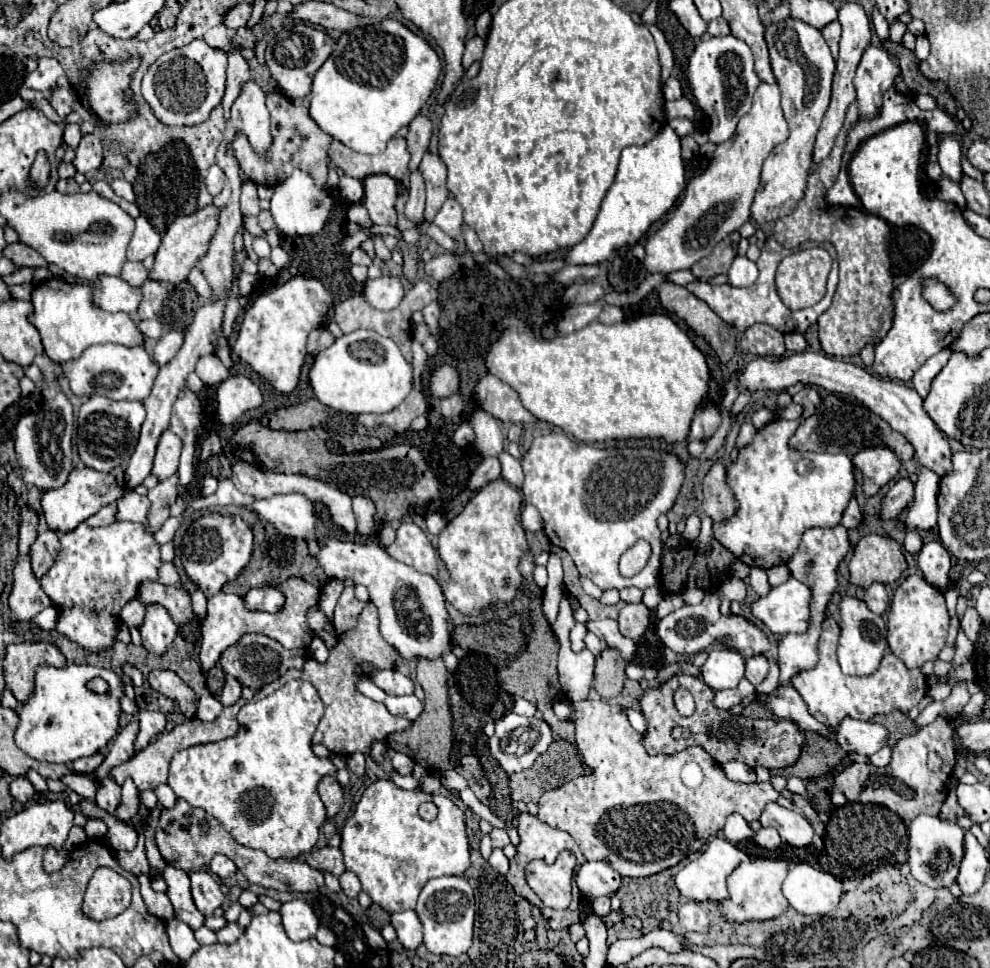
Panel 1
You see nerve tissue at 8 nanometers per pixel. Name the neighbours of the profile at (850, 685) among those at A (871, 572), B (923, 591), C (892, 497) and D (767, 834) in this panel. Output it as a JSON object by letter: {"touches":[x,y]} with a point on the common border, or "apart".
{"A":"apart","B":{"touches":[902,661]},"C":"apart","D":"apart"}

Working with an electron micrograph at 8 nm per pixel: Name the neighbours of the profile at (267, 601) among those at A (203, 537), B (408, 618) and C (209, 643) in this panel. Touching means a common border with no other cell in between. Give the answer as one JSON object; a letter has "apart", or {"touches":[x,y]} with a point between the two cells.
{"A":"apart","B":"apart","C":{"touches":[263,610]}}

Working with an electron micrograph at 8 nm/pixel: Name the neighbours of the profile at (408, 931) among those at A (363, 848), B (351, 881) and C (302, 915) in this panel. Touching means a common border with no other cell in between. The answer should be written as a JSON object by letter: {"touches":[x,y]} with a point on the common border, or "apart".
{"A":{"touches":[403,909]},"B":"apart","C":"apart"}

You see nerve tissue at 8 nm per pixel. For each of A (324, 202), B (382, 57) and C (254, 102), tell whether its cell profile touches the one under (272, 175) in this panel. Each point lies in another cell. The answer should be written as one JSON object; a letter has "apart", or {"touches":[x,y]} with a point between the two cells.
{"A":{"touches":[308,174]},"B":{"touches":[319,125]},"C":{"touches":[270,130]}}

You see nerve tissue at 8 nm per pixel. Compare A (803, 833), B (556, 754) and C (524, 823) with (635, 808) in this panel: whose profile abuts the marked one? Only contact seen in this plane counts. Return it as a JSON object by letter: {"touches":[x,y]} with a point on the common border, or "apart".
{"A":{"touches":[764,808]},"B":{"touches":[560,785]},"C":{"touches":[565,831]}}

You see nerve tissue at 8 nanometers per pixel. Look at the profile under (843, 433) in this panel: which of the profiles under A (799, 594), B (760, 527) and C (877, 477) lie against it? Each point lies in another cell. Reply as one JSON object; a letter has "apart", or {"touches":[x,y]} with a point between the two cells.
{"A":"apart","B":{"touches":[813,451]},"C":{"touches":[880,446]}}

